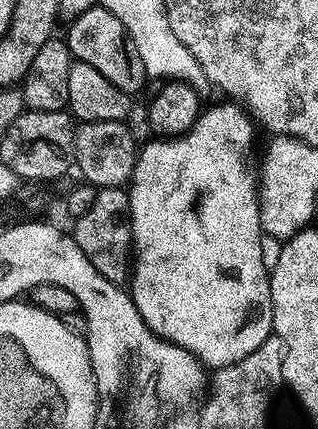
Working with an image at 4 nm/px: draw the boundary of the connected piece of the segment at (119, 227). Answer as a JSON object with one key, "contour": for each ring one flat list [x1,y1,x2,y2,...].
{"contour":[[126,187,101,188,96,191,93,206,85,214,74,217,73,235,81,254,93,262,97,274,109,282,123,286,133,271,133,241,131,239,131,197]]}

